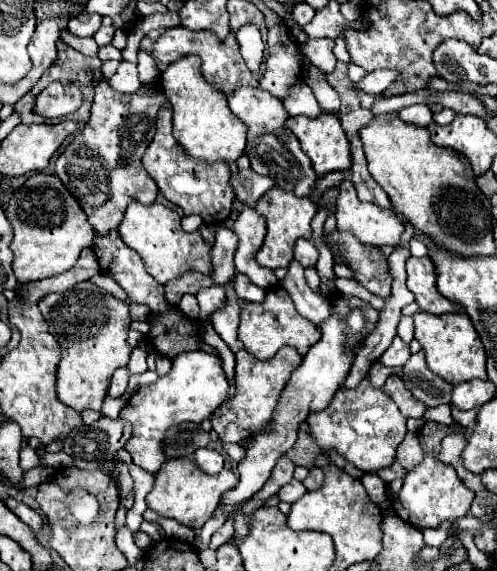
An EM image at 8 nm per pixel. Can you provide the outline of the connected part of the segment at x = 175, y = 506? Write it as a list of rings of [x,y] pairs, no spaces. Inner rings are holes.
[[[172,458],[172,460],[166,460],[158,474],[156,476],[156,482],[154,482],[154,488],[150,490],[150,494],[146,496],[146,504],[148,508],[152,508],[154,512],[158,512],[160,516],[164,518],[172,518],[184,526],[190,526],[190,528],[202,528],[206,520],[210,520],[212,512],[216,510],[218,502],[220,502],[220,494],[224,492],[224,488],[232,488],[236,482],[238,482],[238,476],[232,472],[232,470],[222,470],[220,474],[204,474],[196,462],[192,458]]]

